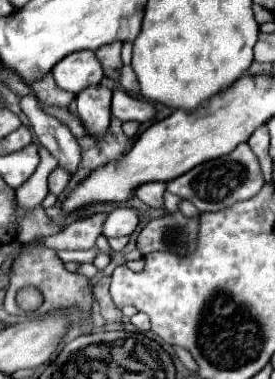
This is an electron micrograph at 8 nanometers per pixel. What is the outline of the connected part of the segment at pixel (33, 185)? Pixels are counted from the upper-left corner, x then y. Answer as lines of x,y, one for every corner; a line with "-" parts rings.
39,149
39,157
41,157
41,163
37,167
37,171
33,173
33,177
17,189
17,203
25,209
35,209
35,207
41,207
45,195
49,193
47,191
47,175
57,167
55,165
55,157
51,157
47,153
47,149

